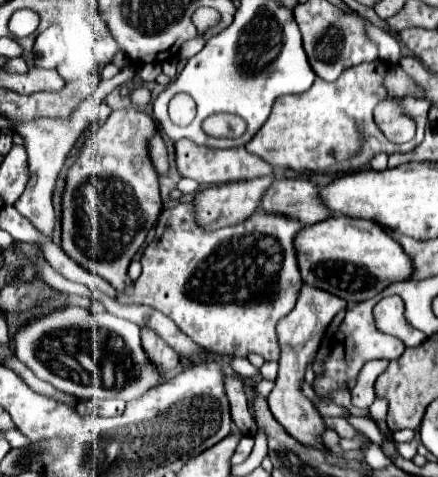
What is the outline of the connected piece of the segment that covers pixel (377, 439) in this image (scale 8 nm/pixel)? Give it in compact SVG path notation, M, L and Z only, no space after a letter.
M350 414L347 421L358 431L366 435L370 440L381 445L386 437L379 431L377 425L364 417L357 417Z

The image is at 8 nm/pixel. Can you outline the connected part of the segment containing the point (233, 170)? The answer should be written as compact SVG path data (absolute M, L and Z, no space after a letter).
M179 141L177 145L177 167L181 177L195 179L199 183L227 183L227 181L239 181L239 179L253 179L261 175L269 175L273 167L265 163L261 157L249 153L245 147L233 147L233 149L207 149L207 147L195 147L189 141Z

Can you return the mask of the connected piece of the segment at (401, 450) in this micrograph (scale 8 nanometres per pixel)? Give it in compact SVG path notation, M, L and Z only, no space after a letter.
M416 436L412 441L404 443L404 444L398 444L394 441L396 448L398 450L398 453L404 457L405 459L412 460L412 458L417 453L417 448L419 445L419 438Z

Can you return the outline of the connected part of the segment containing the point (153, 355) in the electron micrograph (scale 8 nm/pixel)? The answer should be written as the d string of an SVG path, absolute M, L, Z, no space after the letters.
M143 327L141 329L141 339L143 339L143 349L147 351L149 359L163 371L163 373L173 373L179 365L179 353L175 353L175 349L171 349L167 345L167 341L163 341L163 337L159 337L153 329Z

